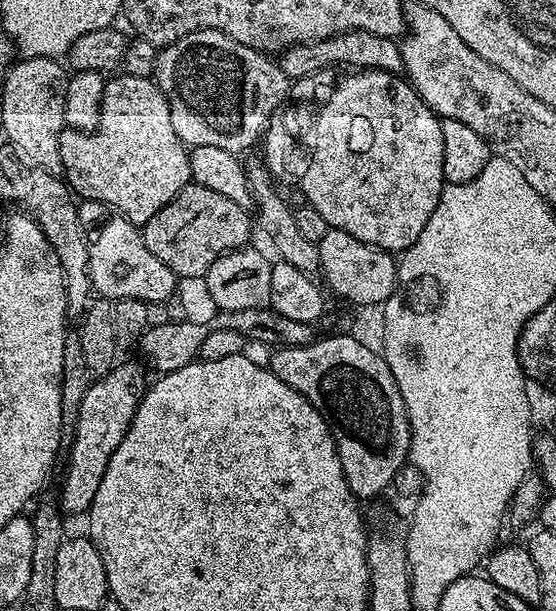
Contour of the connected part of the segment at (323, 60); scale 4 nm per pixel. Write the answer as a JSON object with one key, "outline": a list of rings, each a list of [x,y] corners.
{"outline":[[[350,30],[337,36],[329,36],[316,42],[302,42],[300,46],[291,46],[278,55],[277,61],[281,72],[289,80],[297,78],[315,78],[322,70],[330,66],[347,66],[343,68],[362,68],[364,70],[384,70],[390,74],[399,74],[403,70],[403,51],[394,38],[373,36],[369,32]]]}

